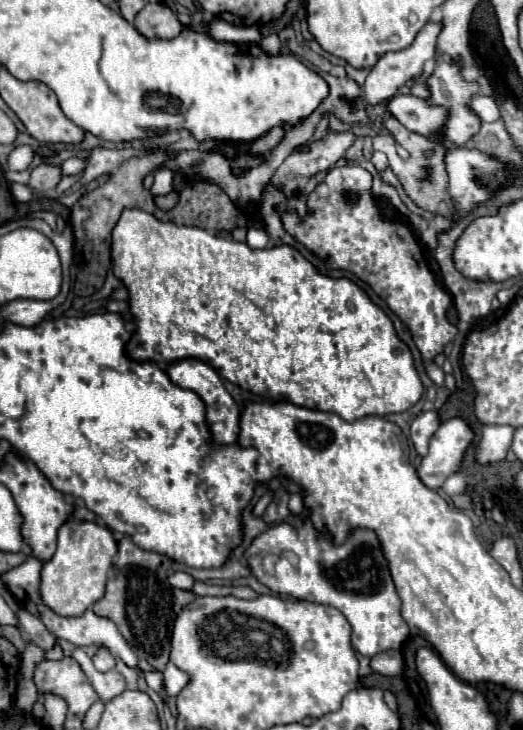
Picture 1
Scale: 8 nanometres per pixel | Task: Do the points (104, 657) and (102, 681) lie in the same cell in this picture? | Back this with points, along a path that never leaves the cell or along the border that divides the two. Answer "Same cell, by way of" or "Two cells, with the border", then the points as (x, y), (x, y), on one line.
Two cells, with the border (92, 654), (92, 661), (97, 670), (100, 670), (101, 672), (106, 672), (118, 668)

